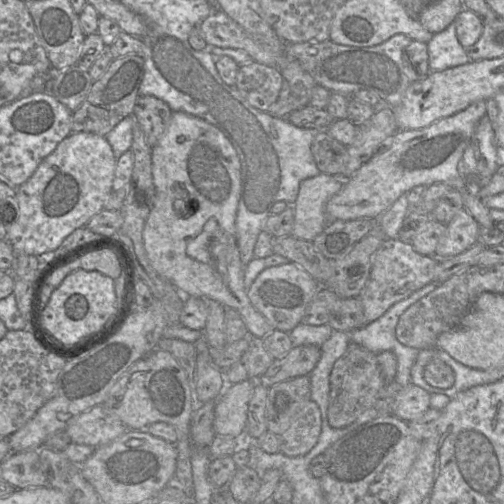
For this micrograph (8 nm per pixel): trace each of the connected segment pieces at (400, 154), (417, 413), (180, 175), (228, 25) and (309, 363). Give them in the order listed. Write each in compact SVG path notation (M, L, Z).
M486 100L473 102L464 110L442 118L419 129L398 130L382 147L357 170L350 178L344 179L339 192L326 204L326 215L329 221L355 220L359 218L377 218L404 193L418 185L429 186L434 183L445 183L462 194L463 208L476 220L480 227L491 226L490 211L475 193L475 187L468 185L468 179L461 173L461 159L479 121L486 115Z
M410 384L396 394L392 415L409 422L423 415L430 408L431 394L424 389Z
M180 111L172 112L168 126L155 146L152 148L151 155L155 198L143 230L144 247L151 266L159 275L170 281L185 296L195 296L206 300L215 300L224 307L237 310L241 315L249 334L264 338L270 332L275 330L275 328L251 304L247 296L247 290L244 286L245 265L241 261L240 252L236 241L236 215L241 191L241 164L233 145L221 132L221 130L214 125L201 118Z
M215 9L197 27L206 44L220 48L241 49L246 51L254 61L276 67L273 54L265 51L220 9Z
M300 345L273 363L256 382L270 388L277 383L300 376L307 376L315 368L321 357L321 349L315 345Z

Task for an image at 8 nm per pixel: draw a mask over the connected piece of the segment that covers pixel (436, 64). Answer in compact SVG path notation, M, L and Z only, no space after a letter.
M452 22L445 30L434 34L427 43L430 71L441 71L464 65L472 60L456 35L456 25Z

